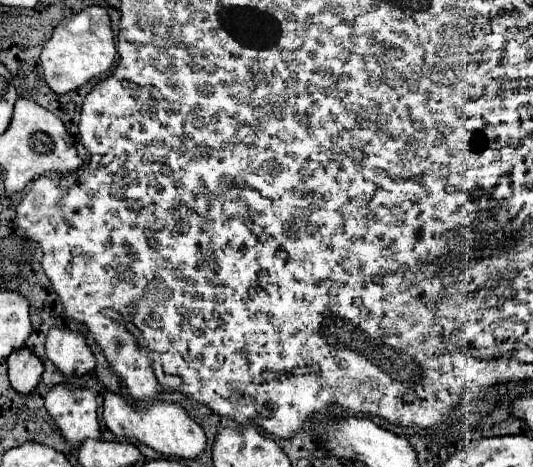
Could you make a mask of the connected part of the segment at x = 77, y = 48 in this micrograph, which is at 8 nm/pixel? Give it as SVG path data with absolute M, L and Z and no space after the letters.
M85 7L77 15L65 17L53 31L51 39L43 45L41 65L45 81L53 93L65 95L83 87L91 77L105 73L115 61L117 49L113 43L113 31L109 15L103 7Z

